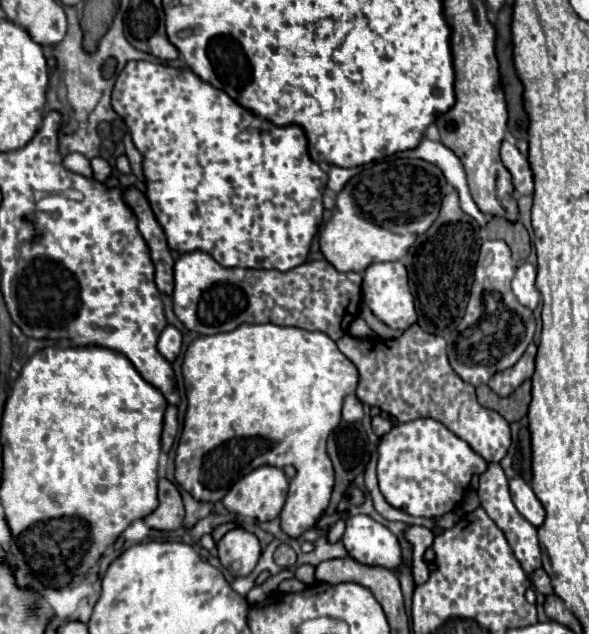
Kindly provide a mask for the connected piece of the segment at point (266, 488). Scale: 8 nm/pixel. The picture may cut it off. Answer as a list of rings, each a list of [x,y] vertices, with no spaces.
[[[260,466],[238,480],[222,504],[240,516],[260,522],[280,516],[288,492],[288,478],[280,468]]]

